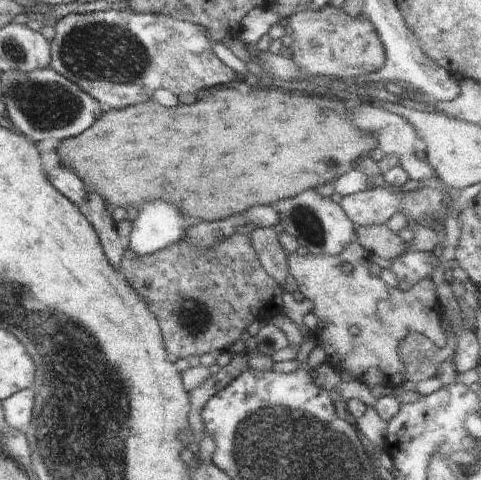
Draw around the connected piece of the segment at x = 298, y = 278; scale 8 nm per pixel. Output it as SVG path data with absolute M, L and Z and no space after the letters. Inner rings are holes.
M355 239L347 244L343 252L335 256L311 253L306 253L306 255L304 253L304 256L300 256L300 252L298 254L291 252L286 256L287 266L289 266L289 272L294 279L295 288L301 291L304 298L313 302L312 312L318 318L314 331L316 346L323 348L326 362L340 374L349 371L362 382L368 380L370 386L383 384L383 386L398 389L404 382L407 382L409 376L405 364L397 353L400 341L409 332L420 332L439 348L445 347L446 337L441 329L444 305L438 299L435 284L431 279L425 278L404 291L397 287L387 286L380 277L370 272L372 254L367 252ZM344 263L353 265L353 270L350 273L343 271Z

